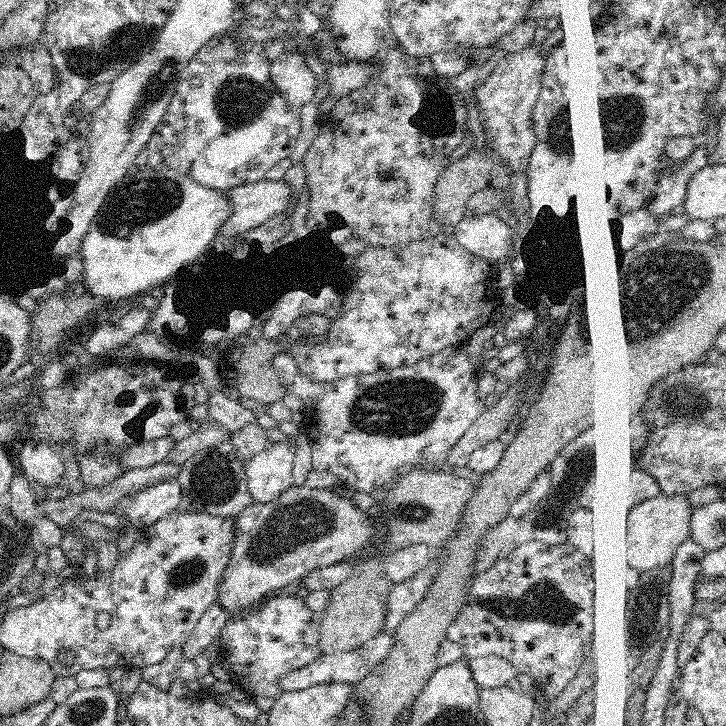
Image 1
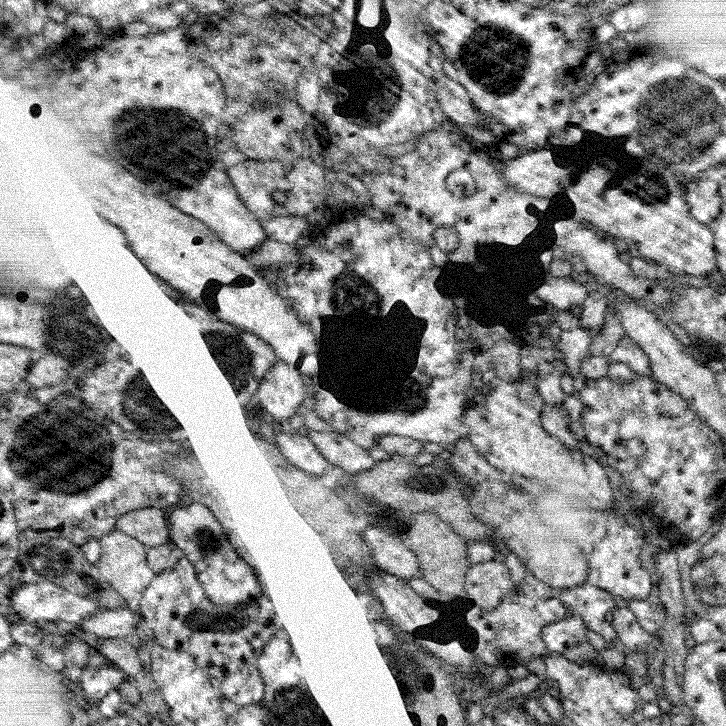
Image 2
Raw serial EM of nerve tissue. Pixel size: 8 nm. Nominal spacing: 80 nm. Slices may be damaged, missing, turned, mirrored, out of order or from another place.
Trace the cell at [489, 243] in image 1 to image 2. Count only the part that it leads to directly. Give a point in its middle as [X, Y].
[285, 229]

